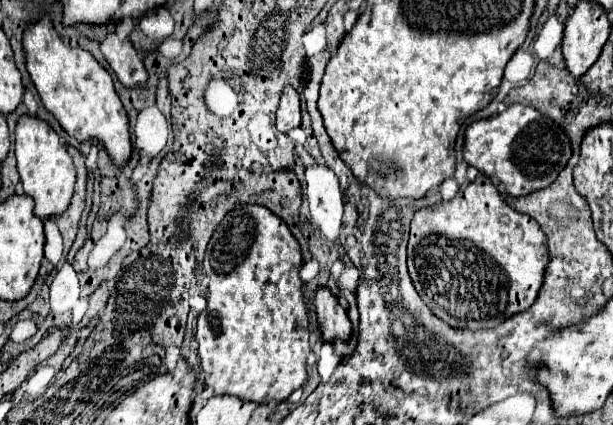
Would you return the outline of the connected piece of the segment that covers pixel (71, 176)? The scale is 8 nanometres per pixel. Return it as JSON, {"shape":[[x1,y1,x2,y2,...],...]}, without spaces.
{"shape":[[20,116,16,124,16,160,24,192,30,194,36,202,36,216,48,218,54,214,62,214,68,208,74,192,76,170,72,164,72,156,60,142,56,130,38,116]]}

